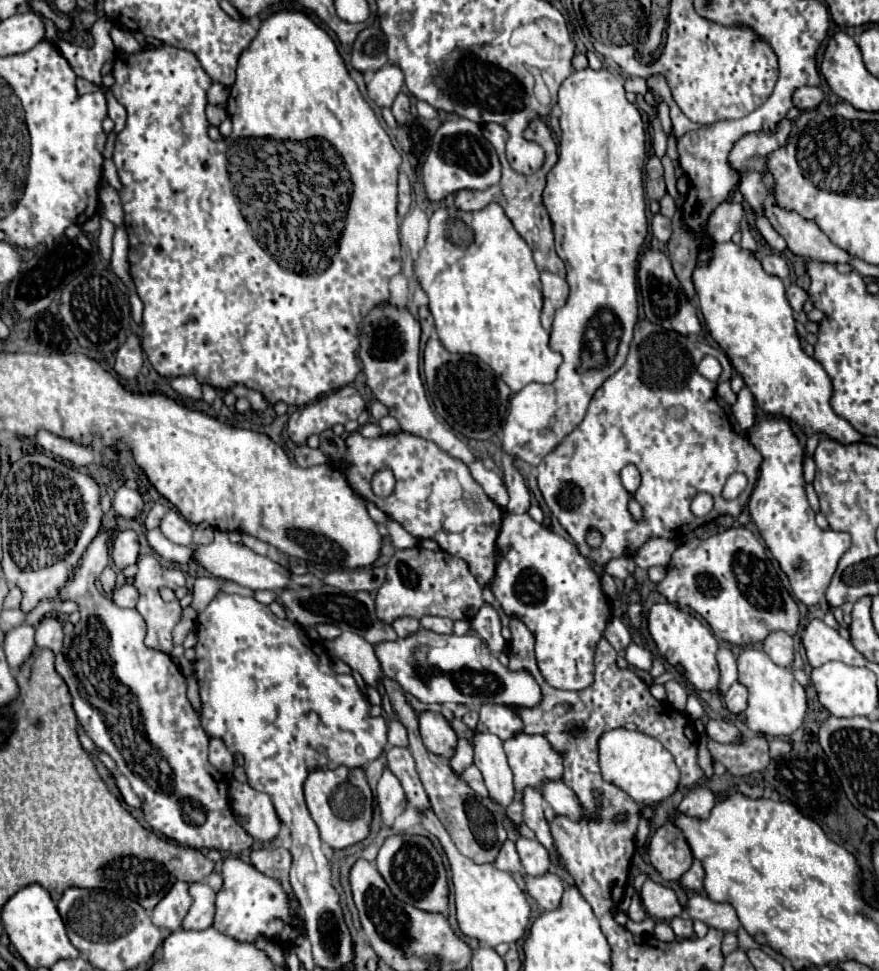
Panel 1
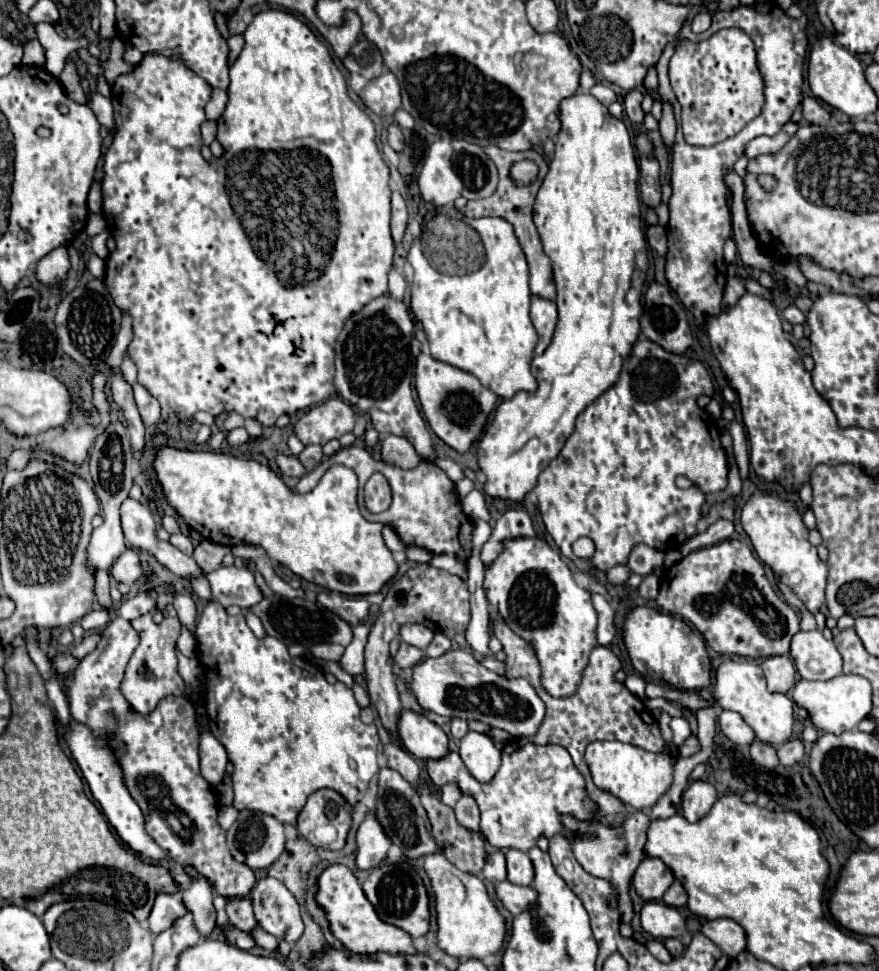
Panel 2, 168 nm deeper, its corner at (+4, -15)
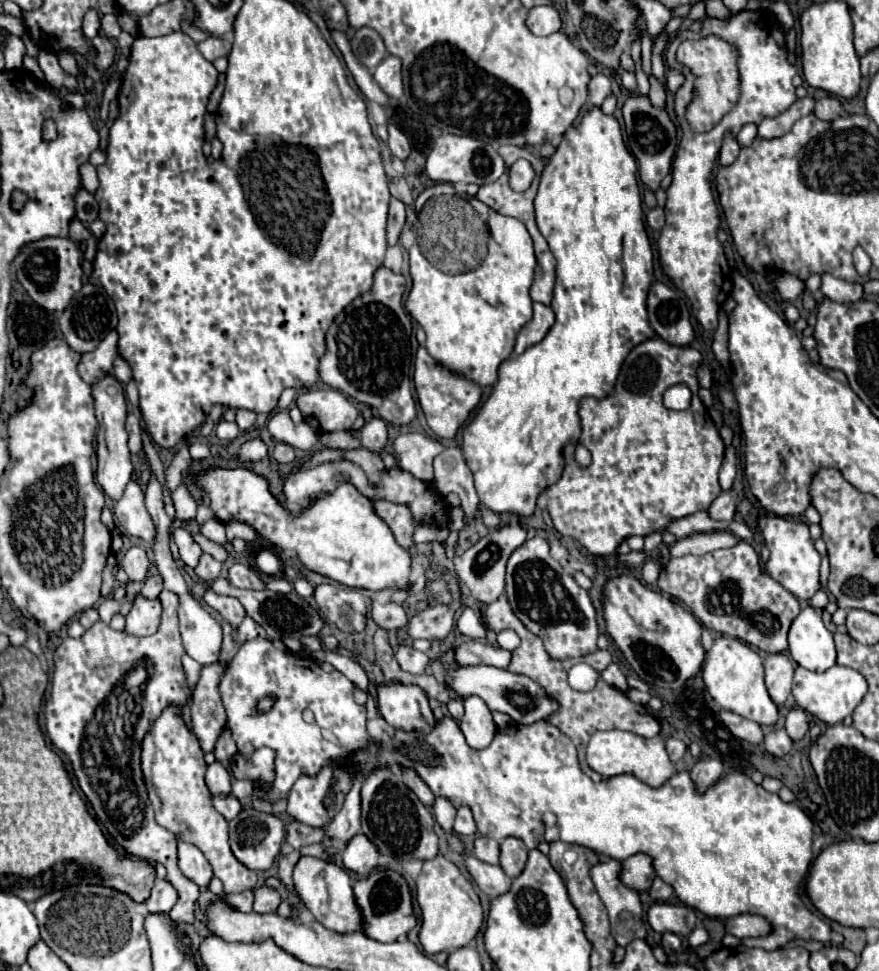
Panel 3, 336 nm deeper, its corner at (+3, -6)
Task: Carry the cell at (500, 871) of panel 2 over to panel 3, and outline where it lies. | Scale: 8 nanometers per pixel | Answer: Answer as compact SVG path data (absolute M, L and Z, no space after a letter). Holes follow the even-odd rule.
M478 837L478 839L474 841L474 855L476 855L480 861L498 865L500 845L498 845L498 841L494 841L494 839L490 839L490 837Z

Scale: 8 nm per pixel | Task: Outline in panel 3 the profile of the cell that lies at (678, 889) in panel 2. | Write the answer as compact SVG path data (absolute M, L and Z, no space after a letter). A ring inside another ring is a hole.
M656 877L654 883L652 883L652 887L648 889L648 893L650 893L650 897L654 901L668 901L668 897L672 895L672 887L666 885L660 877Z

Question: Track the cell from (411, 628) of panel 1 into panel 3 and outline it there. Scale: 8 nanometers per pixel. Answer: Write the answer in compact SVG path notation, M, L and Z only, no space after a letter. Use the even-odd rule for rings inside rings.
M402 645L396 653L396 661L402 667L402 671L408 671L412 675L420 675L420 673L426 671L426 665L428 665L430 659L428 659L426 653L416 651L410 645Z

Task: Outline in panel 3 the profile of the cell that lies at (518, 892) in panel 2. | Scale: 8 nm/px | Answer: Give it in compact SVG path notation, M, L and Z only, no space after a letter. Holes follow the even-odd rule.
M468 855L464 859L464 865L466 865L466 871L472 875L472 879L476 881L476 885L480 887L480 891L486 893L490 899L508 891L510 877L506 877L498 865L484 863L474 855Z

